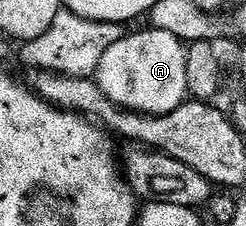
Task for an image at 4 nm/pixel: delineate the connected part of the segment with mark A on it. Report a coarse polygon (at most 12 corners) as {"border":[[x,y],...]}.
{"border":[[122,35],[99,58],[113,104],[165,116],[186,103],[186,45]]}

